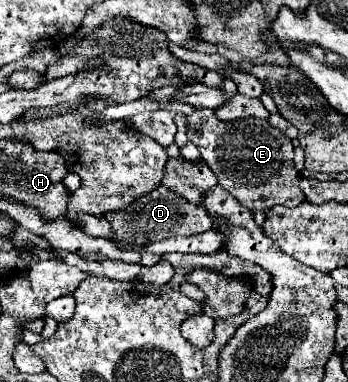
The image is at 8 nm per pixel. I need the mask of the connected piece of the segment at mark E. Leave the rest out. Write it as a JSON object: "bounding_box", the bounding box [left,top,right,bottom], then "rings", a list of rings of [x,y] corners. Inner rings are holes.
{"bounding_box":[188,109,304,211],"rings":[[[198,109],[188,117],[188,139],[216,173],[218,185],[228,189],[250,211],[268,211],[274,205],[296,207],[304,201],[300,173],[294,169],[292,141],[264,119],[220,121],[212,109]]]}

